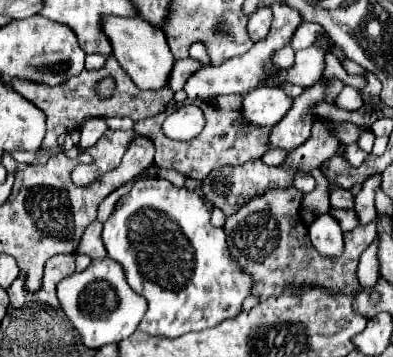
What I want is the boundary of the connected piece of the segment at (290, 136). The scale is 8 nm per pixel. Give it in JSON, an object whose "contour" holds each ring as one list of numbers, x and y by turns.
{"contour":[[323,82,311,86,301,96,297,96,287,116,283,116,283,120,273,126,269,134,269,142,273,148,295,150,309,138,313,124,313,114,311,114,313,94,323,94]]}

